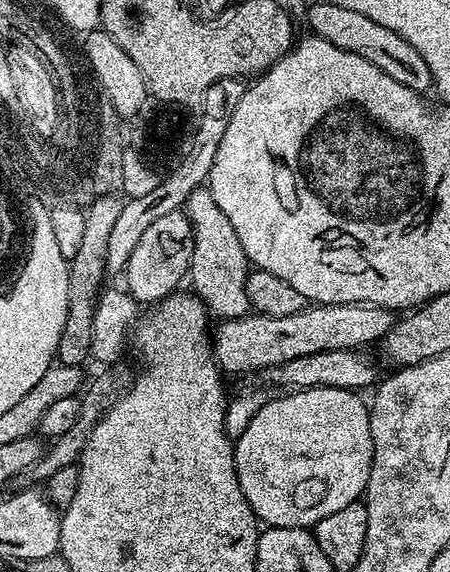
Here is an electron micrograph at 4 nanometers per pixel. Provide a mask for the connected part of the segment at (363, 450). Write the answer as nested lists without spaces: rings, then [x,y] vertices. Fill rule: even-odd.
[[[313,387],[279,396],[283,397],[264,400],[261,411],[249,419],[249,427],[234,438],[237,479],[249,507],[264,526],[305,529],[366,494],[373,463],[371,411],[368,402],[362,401],[359,398],[362,396],[353,389]]]

